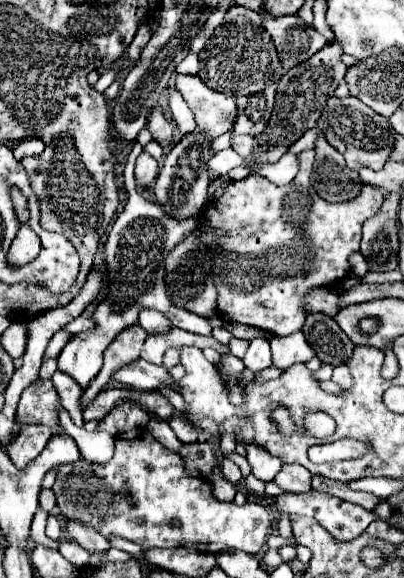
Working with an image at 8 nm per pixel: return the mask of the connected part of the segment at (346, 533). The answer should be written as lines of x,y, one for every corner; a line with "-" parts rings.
310,489
306,493
280,493
278,497
274,497
274,505
276,509
280,511
280,517
290,517
290,515
304,515
304,517
314,517
316,521
322,523
322,527
338,541
354,541
360,533
364,533
368,525
370,525
376,518
375,514
371,511
360,507
360,505
354,505
354,503
348,503
348,501
342,501
334,495
328,495
328,493
322,493
322,491
316,491
316,489

